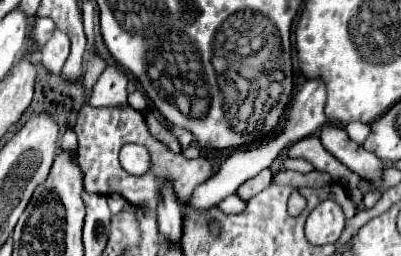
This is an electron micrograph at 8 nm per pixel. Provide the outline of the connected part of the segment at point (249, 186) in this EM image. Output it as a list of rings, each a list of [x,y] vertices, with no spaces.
[[[263,170],[261,174],[249,178],[239,190],[237,190],[237,196],[241,196],[245,202],[251,200],[255,194],[259,194],[263,188],[269,186],[269,170]]]

